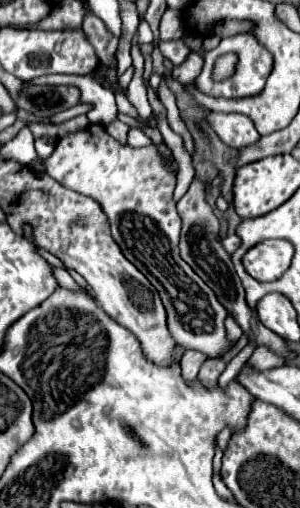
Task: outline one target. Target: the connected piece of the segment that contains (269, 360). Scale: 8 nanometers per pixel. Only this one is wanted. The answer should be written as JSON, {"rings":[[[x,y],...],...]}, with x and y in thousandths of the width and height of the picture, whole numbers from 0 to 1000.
{"rings":[[[863,681],[843,701],[830,705],[830,717],[863,724],[863,728],[890,728],[890,724],[917,724],[917,720],[943,720],[943,701],[917,697],[910,689],[897,689],[890,681]]]}

